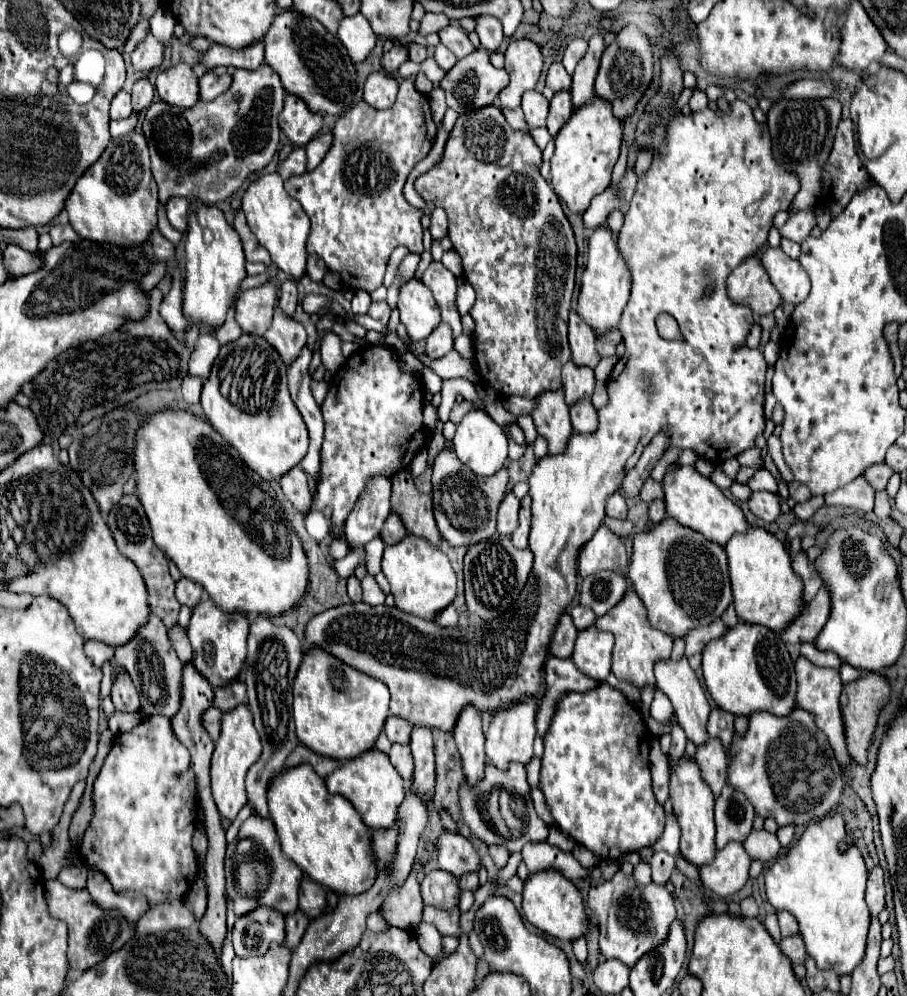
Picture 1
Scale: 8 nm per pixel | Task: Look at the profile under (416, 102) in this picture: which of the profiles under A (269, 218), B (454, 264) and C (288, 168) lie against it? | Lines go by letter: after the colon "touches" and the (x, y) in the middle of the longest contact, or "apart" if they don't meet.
A: touches (301, 209)
B: apart
C: touches (294, 175)

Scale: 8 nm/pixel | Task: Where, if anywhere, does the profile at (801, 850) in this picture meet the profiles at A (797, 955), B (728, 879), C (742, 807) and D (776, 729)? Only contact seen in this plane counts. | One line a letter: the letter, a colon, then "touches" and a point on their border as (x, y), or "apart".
A: touches (804, 943)
B: apart
C: apart
D: touches (818, 819)

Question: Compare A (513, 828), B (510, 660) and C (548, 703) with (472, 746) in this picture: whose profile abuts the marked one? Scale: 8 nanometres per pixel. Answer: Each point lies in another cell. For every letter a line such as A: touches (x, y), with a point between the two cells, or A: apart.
A: touches (478, 781)
B: touches (462, 711)
C: apart

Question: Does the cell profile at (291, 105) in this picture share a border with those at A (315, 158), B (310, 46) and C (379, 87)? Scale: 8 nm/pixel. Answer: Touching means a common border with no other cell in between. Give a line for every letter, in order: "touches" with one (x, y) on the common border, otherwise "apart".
A: touches (310, 139)
B: touches (306, 103)
C: apart

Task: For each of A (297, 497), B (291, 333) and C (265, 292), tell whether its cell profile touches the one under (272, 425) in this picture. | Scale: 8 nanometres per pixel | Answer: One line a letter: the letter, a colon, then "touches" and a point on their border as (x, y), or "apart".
A: touches (289, 470)
B: touches (275, 350)
C: touches (253, 334)

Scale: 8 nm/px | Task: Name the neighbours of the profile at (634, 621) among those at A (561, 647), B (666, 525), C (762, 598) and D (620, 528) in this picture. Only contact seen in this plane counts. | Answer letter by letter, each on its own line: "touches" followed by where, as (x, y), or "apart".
A: apart
B: touches (648, 617)
C: apart
D: apart

